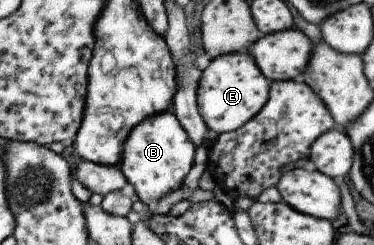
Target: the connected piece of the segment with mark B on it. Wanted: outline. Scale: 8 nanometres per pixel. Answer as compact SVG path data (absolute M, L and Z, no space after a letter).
M174 110L158 113L157 116L142 121L129 134L125 146L121 168L141 202L146 205L152 200L160 201L162 197L184 185L197 156L197 146Z

